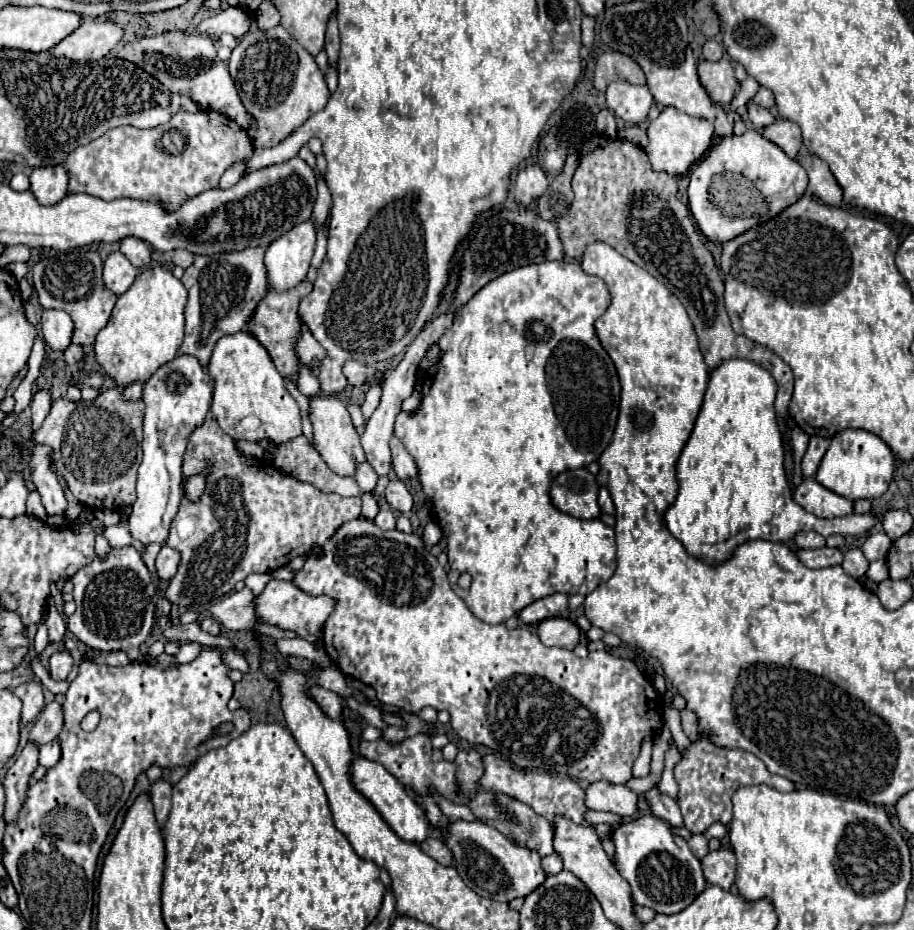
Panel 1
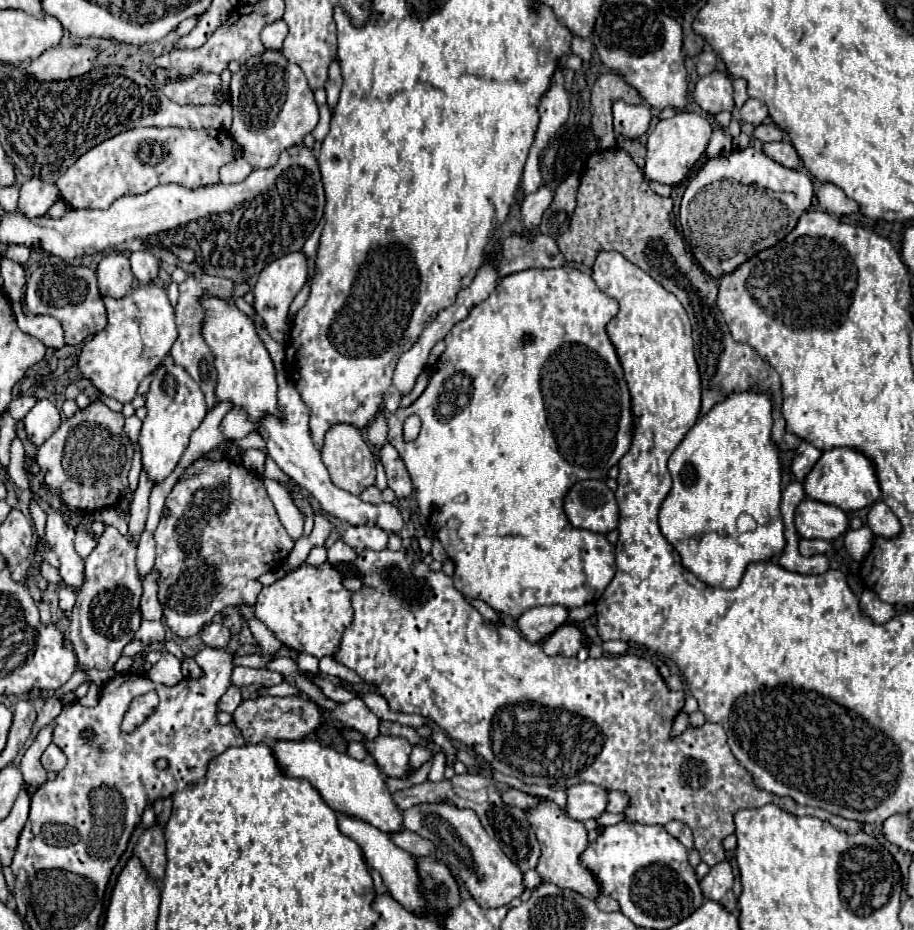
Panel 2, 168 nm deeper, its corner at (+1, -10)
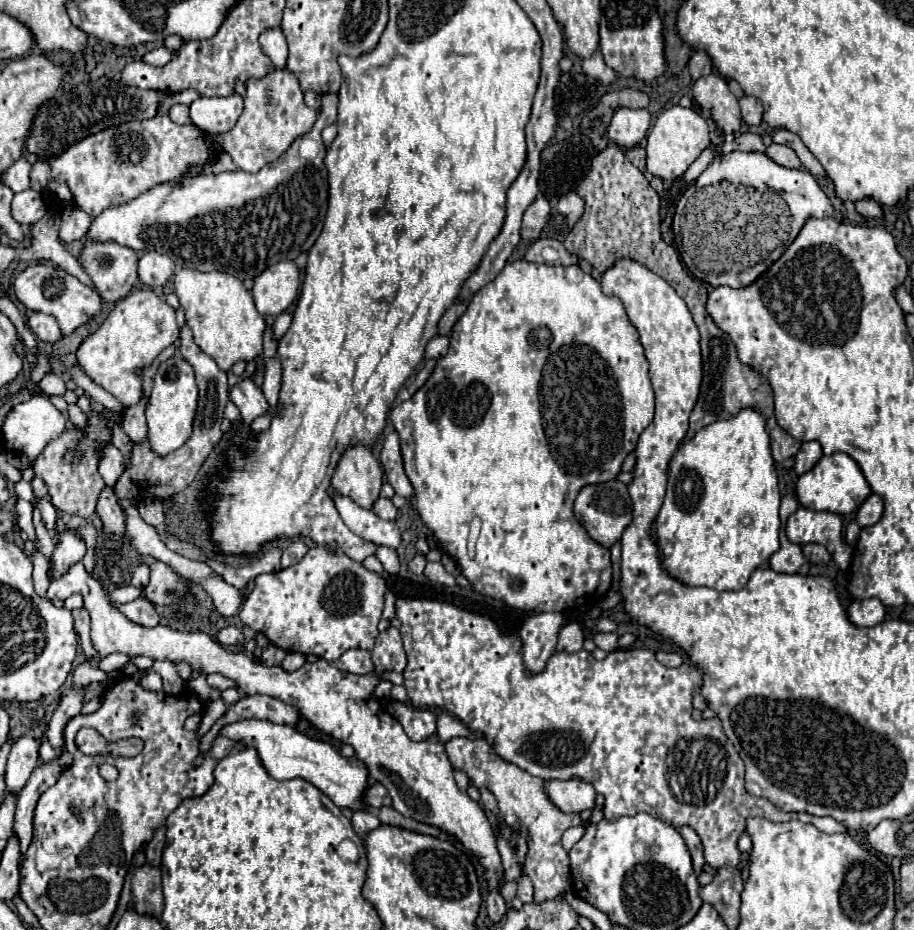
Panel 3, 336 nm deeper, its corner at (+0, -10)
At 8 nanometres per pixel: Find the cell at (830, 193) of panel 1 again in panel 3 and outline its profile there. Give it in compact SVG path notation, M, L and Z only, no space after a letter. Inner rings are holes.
M860 199L860 201L856 201L856 209L864 217L880 217L882 215L882 207L876 201L872 201L872 199Z

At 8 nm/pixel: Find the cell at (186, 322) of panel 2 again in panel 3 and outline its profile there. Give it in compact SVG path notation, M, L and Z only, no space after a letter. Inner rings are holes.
M184 325L180 329L180 353L182 357L192 365L194 373L196 373L196 383L200 389L200 397L198 397L198 411L194 417L194 431L190 435L190 439L174 453L170 453L168 457L158 457L148 441L144 441L142 445L134 445L134 455L132 455L132 467L126 469L116 487L114 493L116 497L124 499L124 497L132 497L132 499L168 499L180 491L184 491L196 477L198 469L202 467L204 459L214 451L214 447L220 443L222 439L222 431L220 431L220 423L222 423L222 413L224 407L228 403L228 385L226 385L226 373L222 369L218 369L218 365L214 363L214 359L210 355L206 355L192 339L192 331L188 325Z

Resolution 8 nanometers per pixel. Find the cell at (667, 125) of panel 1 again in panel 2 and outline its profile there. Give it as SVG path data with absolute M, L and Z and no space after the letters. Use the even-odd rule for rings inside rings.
M681 111L669 119L661 119L647 137L645 177L657 183L665 183L665 185L681 183L689 175L695 161L703 155L709 143L711 131L713 127L705 117L697 113L689 113L689 111Z

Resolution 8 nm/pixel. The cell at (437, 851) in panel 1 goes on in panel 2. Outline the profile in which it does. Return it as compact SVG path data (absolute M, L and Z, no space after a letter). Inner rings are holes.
M401 829L401 831L395 831L395 833L389 833L389 837L397 847L409 851L411 855L435 855L433 843L423 839L419 833L409 831L409 829Z

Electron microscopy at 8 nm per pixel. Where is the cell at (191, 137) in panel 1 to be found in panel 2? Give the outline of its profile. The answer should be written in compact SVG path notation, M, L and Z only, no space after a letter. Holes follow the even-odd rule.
M139 127L123 131L83 153L59 179L57 187L73 209L107 209L123 195L139 195L161 183L179 183L185 187L201 187L219 183L219 167L235 157L233 139L223 129L179 129L179 127Z

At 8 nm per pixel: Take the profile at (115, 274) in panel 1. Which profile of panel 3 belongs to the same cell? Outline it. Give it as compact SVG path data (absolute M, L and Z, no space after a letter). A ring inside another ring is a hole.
M84 241L80 261L92 277L100 297L110 303L124 299L138 279L136 251L118 243Z

